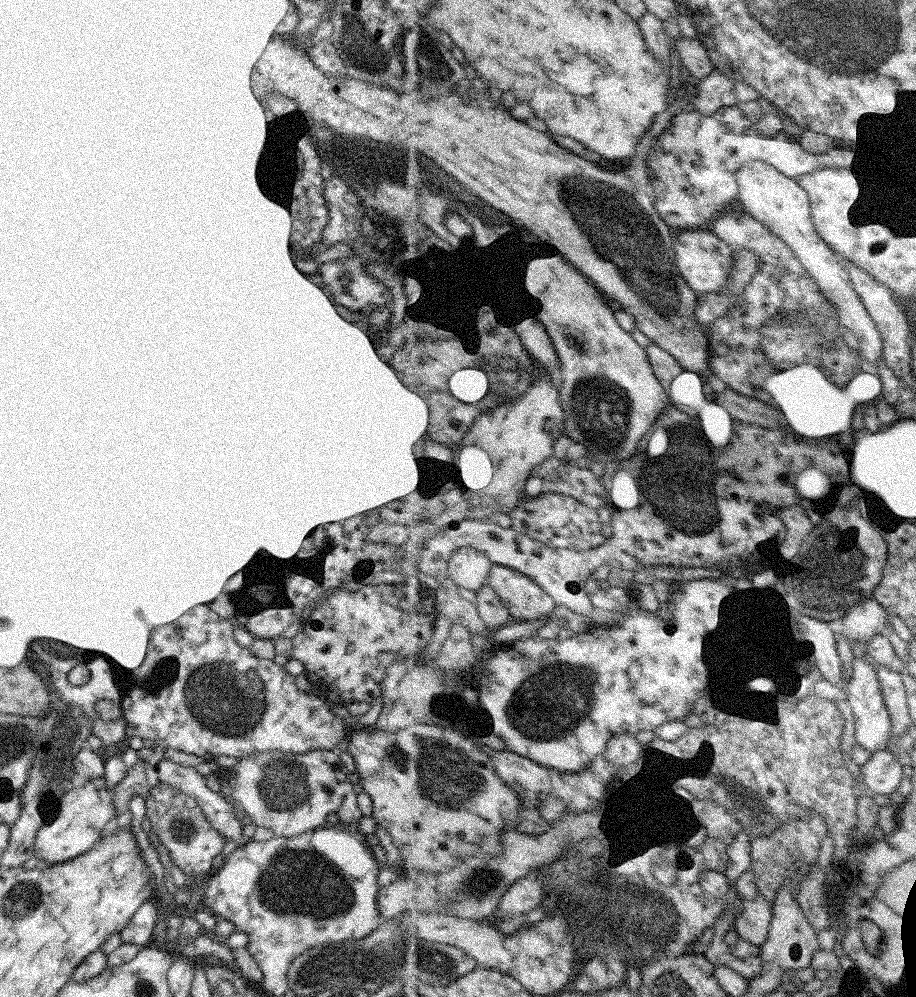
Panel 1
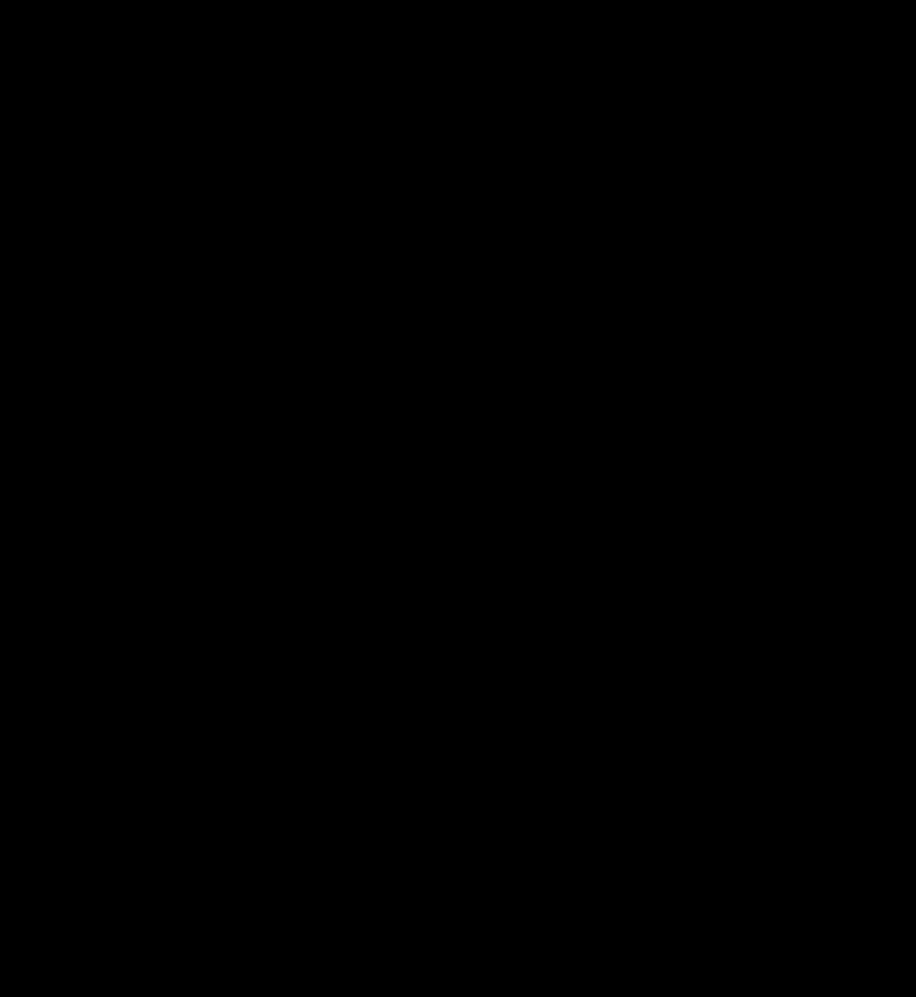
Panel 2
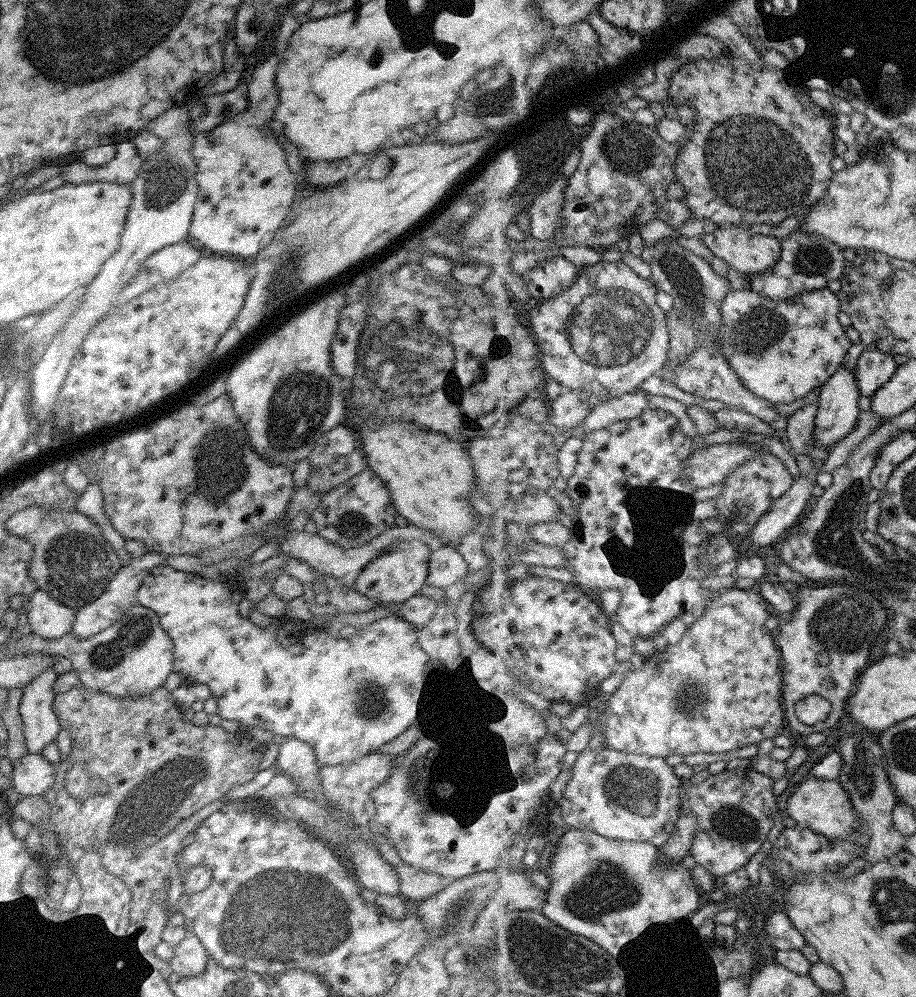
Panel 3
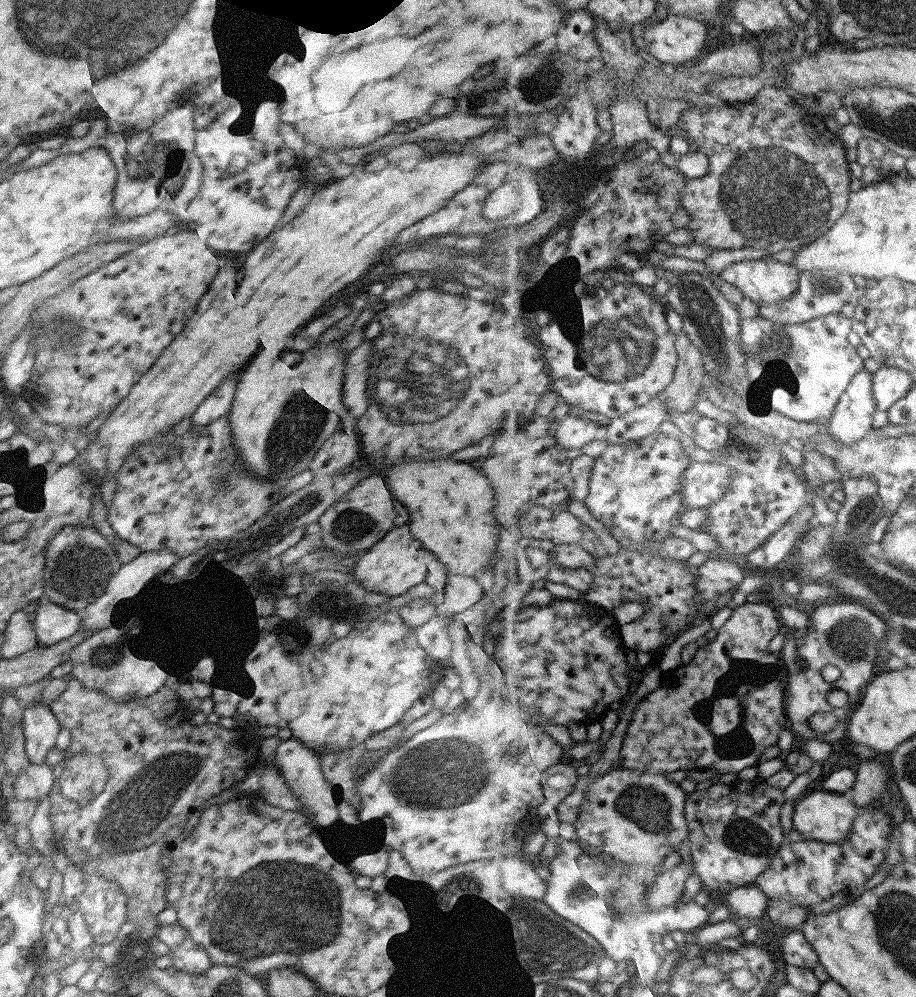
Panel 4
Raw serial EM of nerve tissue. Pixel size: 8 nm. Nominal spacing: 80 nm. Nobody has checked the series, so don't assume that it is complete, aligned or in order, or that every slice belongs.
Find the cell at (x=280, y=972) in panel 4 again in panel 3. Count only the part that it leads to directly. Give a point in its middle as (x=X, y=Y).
(x=298, y=990)

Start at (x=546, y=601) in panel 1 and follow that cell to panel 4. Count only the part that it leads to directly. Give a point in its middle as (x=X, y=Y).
(x=399, y=562)

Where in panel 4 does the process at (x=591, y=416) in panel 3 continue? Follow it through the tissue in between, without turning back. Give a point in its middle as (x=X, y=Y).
(x=639, y=422)

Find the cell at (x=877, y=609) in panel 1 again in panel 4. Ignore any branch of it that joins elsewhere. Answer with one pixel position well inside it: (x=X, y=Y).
(x=51, y=624)

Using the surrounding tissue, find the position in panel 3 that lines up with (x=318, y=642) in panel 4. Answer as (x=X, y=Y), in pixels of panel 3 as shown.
(x=319, y=645)

